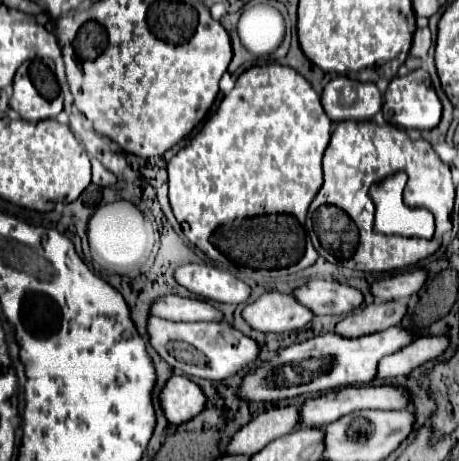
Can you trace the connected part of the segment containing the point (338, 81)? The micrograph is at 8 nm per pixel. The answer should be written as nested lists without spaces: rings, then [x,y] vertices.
[[[333,77],[321,93],[321,103],[331,121],[371,119],[383,105],[375,83],[361,83],[347,77]]]

